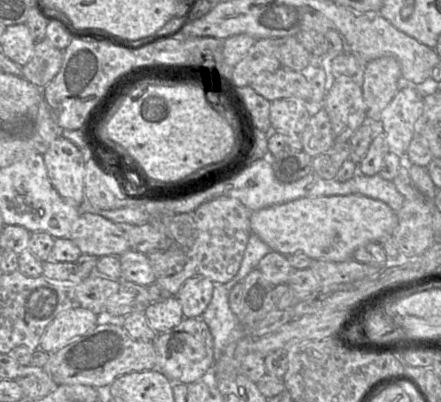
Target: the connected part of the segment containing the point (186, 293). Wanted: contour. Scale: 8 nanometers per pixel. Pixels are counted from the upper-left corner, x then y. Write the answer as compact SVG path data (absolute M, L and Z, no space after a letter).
M205 276L189 278L175 296L182 306L184 318L201 318L209 305L214 282Z

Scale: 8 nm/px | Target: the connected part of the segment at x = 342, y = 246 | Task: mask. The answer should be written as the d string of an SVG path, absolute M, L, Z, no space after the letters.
M350 194L300 198L258 209L252 212L250 224L252 233L271 251L285 256L302 253L313 260L344 262L352 259L359 247L388 237L397 224L397 216L395 210L380 200Z

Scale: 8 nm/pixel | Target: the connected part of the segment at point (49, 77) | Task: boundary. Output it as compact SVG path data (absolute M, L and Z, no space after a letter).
M46 40L36 42L33 58L22 67L22 77L39 88L48 85L59 72L63 51Z

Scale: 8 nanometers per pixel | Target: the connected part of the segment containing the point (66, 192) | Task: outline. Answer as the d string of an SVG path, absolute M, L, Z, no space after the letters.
M63 137L42 154L48 177L59 195L78 207L84 203L85 158L82 151Z

